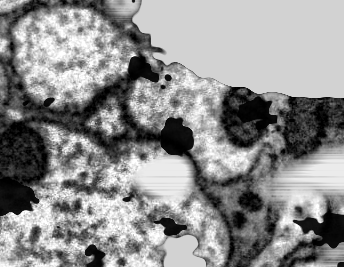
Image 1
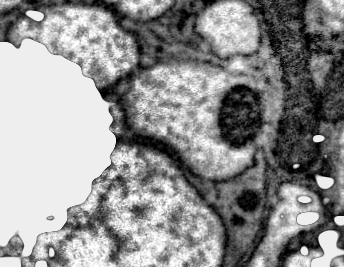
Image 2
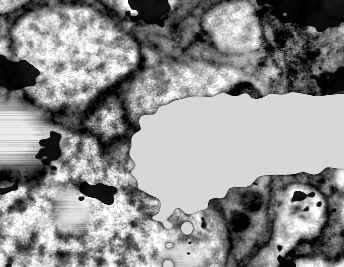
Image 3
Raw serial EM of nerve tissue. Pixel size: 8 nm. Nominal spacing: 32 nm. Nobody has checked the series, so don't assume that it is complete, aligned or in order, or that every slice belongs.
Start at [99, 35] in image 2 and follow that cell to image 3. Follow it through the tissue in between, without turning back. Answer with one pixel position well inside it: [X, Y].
[67, 55]

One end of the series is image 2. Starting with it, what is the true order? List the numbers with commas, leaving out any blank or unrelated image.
2, 3, 1

